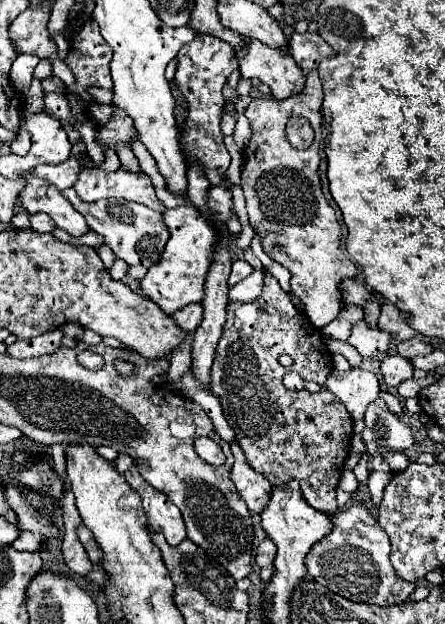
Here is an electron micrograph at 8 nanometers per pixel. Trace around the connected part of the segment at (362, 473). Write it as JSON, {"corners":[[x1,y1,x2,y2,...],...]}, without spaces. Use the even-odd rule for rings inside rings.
{"corners":[[362,453,362,457,360,457,360,463,354,467,354,475,358,477,358,481,366,481,368,479,368,475,370,475,370,471,368,471,368,453]]}

